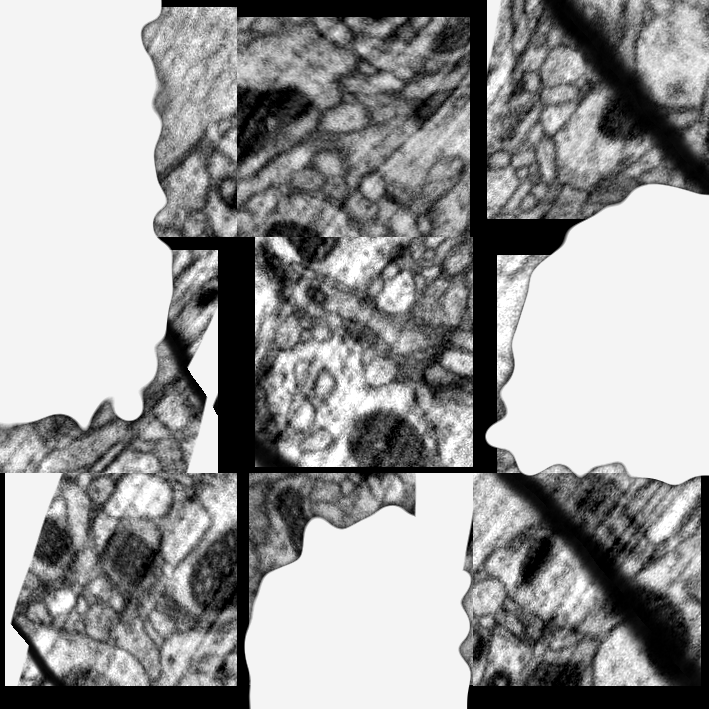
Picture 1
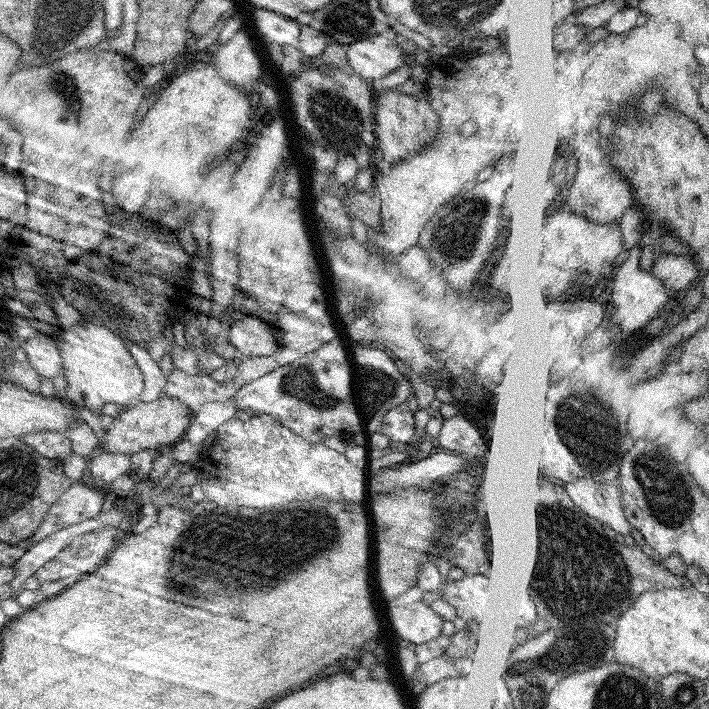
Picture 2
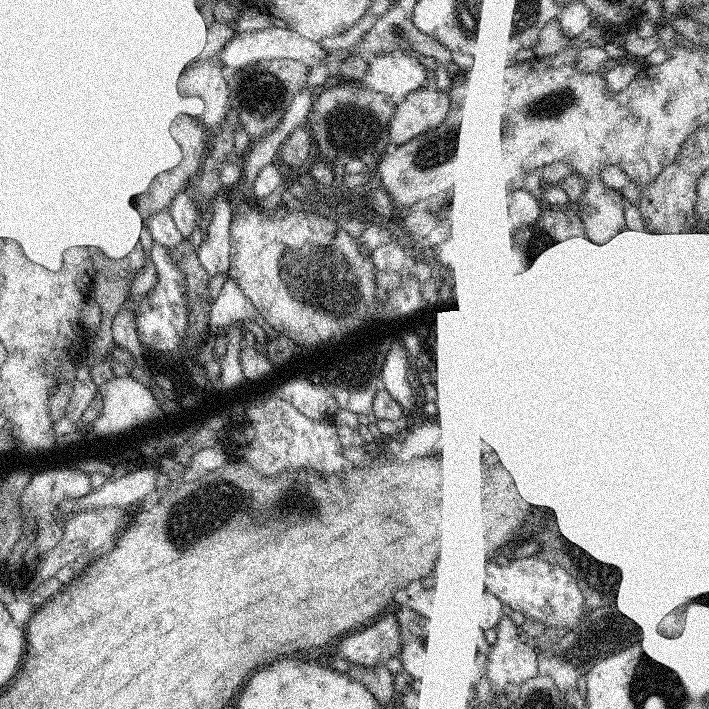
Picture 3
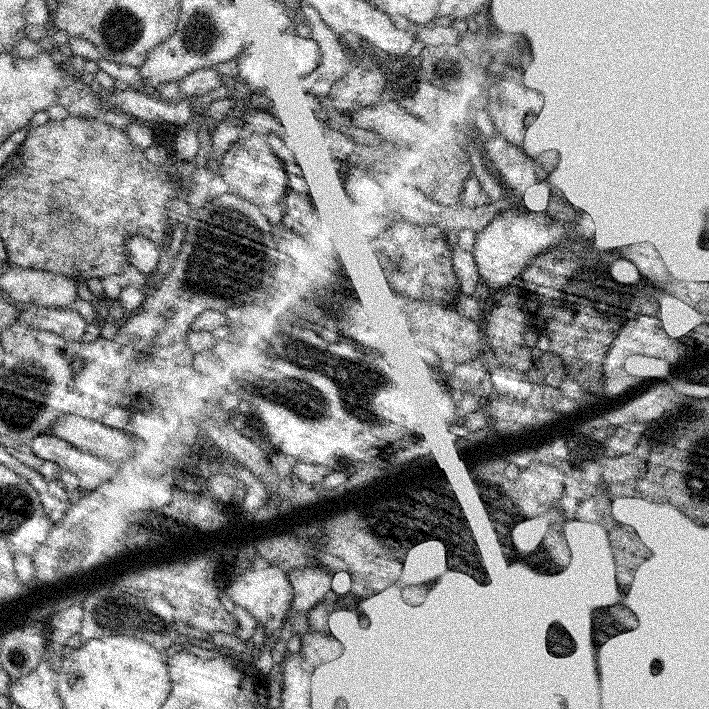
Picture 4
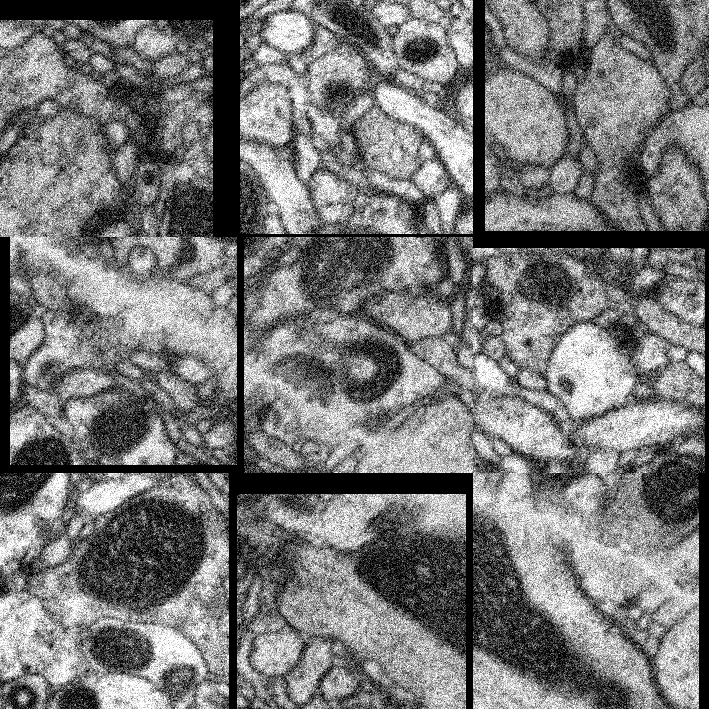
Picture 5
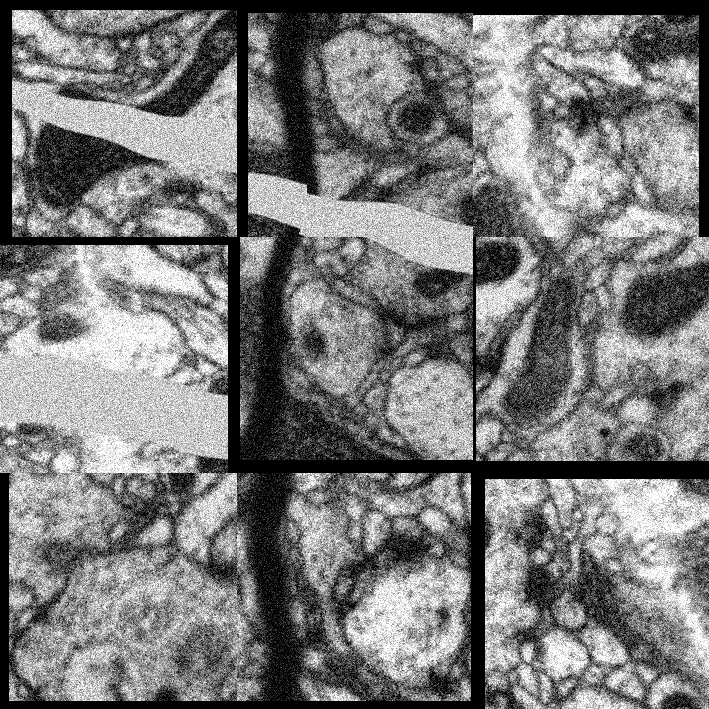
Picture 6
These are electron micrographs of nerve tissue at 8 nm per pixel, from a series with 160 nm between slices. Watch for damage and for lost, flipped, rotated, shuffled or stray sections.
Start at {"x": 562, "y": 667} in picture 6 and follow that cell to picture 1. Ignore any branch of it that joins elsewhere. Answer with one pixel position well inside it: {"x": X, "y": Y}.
{"x": 486, "y": 598}

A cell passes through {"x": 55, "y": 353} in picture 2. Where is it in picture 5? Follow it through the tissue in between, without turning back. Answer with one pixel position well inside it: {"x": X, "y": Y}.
{"x": 651, "y": 352}

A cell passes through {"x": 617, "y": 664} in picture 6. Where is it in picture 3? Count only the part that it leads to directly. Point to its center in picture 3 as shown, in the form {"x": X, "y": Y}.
{"x": 421, "y": 646}

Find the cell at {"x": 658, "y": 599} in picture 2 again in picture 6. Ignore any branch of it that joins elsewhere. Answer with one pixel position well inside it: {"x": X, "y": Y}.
{"x": 484, "y": 438}

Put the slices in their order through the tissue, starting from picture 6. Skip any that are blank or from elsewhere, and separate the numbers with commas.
6, 4, 5, 2, 3, 1

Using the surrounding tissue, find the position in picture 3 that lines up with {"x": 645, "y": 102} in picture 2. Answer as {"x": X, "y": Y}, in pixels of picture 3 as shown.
{"x": 643, "y": 150}

